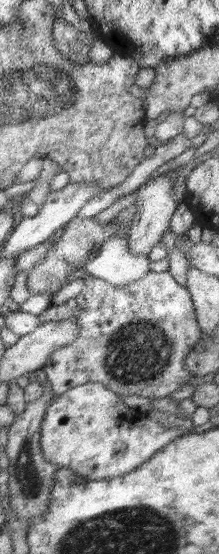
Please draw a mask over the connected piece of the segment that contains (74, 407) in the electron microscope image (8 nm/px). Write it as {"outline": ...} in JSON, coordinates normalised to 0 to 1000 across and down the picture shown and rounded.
{"outline":[[[402,691],[247,713],[192,764],[192,816],[210,832],[311,845],[393,866],[498,866],[598,856],[721,814],[804,796],[822,778],[744,769],[717,756],[566,729],[566,722],[466,691]]]}

